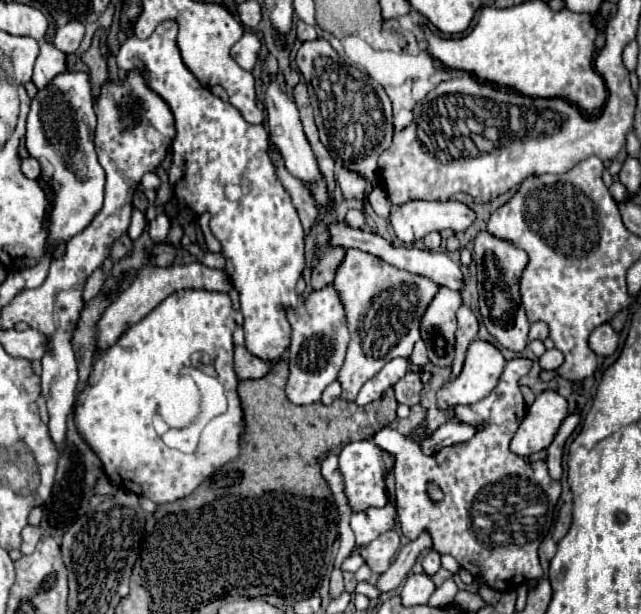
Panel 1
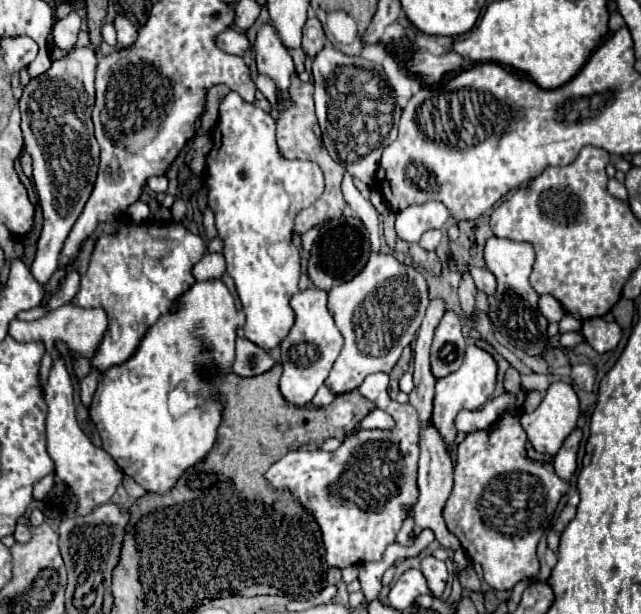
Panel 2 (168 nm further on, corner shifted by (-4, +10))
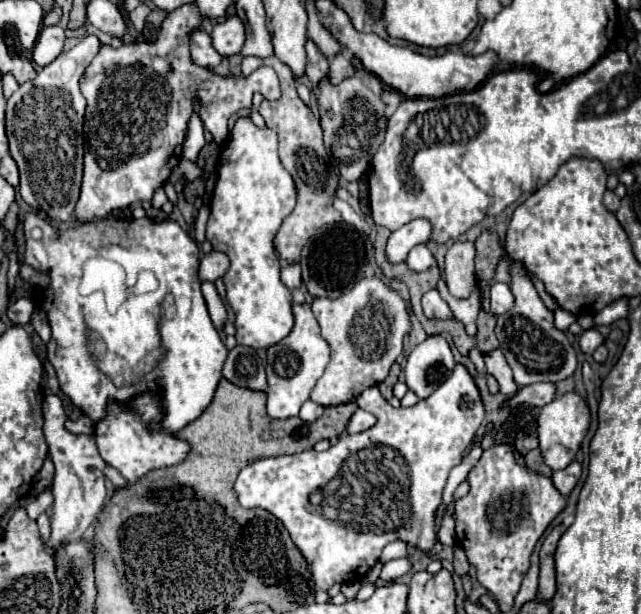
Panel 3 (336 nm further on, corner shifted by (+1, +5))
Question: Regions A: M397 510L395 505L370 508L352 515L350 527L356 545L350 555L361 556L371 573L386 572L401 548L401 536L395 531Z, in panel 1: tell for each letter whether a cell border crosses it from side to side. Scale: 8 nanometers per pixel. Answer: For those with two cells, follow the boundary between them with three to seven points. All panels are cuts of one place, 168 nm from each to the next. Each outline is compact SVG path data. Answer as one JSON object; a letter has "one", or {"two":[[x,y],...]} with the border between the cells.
{"A":{"two":[[394,529],[382,532],[364,544],[356,545]]}}

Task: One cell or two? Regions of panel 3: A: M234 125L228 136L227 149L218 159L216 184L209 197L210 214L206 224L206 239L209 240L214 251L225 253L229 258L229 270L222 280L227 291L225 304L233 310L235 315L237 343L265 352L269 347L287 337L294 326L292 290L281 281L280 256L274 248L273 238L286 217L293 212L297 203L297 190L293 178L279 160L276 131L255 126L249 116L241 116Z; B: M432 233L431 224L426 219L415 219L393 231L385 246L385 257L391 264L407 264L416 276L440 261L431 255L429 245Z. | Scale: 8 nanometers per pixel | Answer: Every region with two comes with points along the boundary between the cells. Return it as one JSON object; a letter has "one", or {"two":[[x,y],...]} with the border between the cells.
{"A":"one","B":{"two":[[428,244],[417,244],[406,255],[404,262]]}}

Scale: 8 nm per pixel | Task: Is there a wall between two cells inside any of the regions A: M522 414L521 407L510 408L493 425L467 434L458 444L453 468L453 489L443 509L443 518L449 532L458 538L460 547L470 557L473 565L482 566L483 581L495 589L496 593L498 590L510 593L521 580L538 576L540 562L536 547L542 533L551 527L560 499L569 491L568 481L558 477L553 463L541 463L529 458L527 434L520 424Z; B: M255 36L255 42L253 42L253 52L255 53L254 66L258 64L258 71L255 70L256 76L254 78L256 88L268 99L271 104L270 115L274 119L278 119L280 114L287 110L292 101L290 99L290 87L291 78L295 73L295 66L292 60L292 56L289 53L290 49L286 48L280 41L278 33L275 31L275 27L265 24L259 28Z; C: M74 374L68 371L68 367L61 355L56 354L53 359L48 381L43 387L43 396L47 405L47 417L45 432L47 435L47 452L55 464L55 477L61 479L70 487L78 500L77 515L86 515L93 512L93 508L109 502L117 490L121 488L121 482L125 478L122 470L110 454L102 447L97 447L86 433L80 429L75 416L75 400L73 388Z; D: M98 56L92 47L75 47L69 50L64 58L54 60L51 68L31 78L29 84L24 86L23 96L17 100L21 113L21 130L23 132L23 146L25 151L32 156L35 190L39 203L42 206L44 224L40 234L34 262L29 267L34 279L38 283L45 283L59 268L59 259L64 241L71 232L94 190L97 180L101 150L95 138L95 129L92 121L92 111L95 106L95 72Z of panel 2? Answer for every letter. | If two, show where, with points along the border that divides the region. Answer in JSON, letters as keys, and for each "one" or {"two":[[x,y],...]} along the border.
{"A":"one","B":{"two":[[256,74],[265,75],[275,86],[276,96],[272,105]]},"C":"one","D":"one"}

